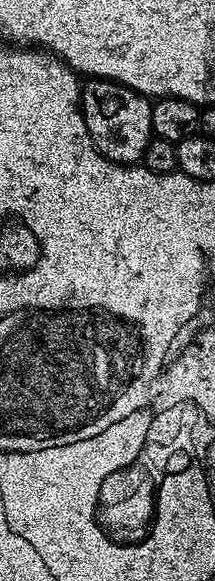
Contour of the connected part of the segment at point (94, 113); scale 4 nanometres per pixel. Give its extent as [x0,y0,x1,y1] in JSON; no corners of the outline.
[80,77,154,165]

